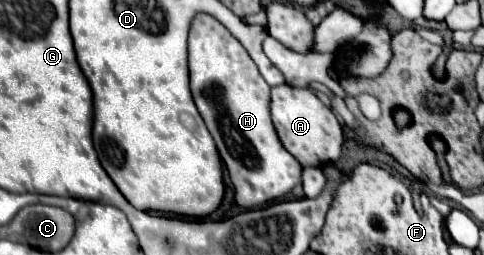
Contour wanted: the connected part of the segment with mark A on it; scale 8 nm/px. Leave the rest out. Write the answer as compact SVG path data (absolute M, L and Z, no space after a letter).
M285 83L279 87L273 87L271 117L283 147L303 167L319 167L325 163L333 163L341 155L341 147L343 147L341 125L335 113L329 107L325 107L309 89L295 89L295 87L287 87Z

